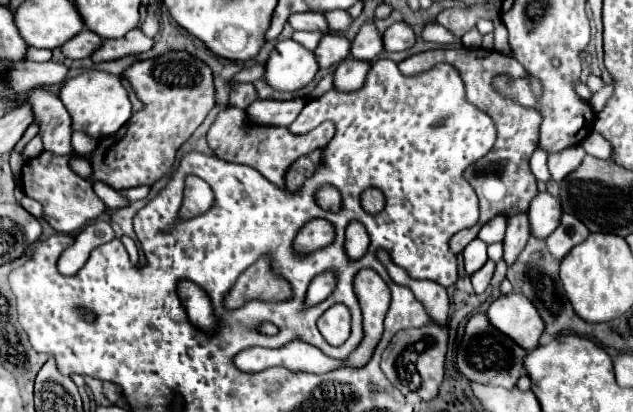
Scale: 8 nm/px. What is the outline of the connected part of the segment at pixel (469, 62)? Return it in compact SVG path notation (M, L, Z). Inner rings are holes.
M470 48L426 50L426 52L401 61L398 63L398 68L405 76L413 76L423 72L426 68L432 68L438 62L448 62L448 64L454 64L456 68L460 68L460 76L466 84L468 100L474 106L478 106L480 110L484 110L486 114L490 114L494 124L496 124L496 130L498 130L498 140L496 140L494 148L482 160L478 160L470 168L466 168L466 174L464 174L466 180L472 184L472 188L476 190L476 194L480 198L480 220L478 220L476 226L460 230L450 238L450 250L454 254L460 254L464 250L464 246L478 236L480 228L488 220L492 220L498 214L512 216L512 214L518 214L518 212L526 212L530 202L538 194L534 176L530 174L530 178L520 178L516 174L516 170L518 170L518 166L528 166L528 160L534 154L534 148L538 146L538 128L542 124L542 114L536 108L522 108L522 106L498 96L492 90L492 78L502 72L500 68L522 68L522 64L518 64L512 56L504 56L504 54L494 52L494 50L482 50L482 48L476 48L476 50L470 50ZM506 168L512 168L508 172L508 176L504 176Z

